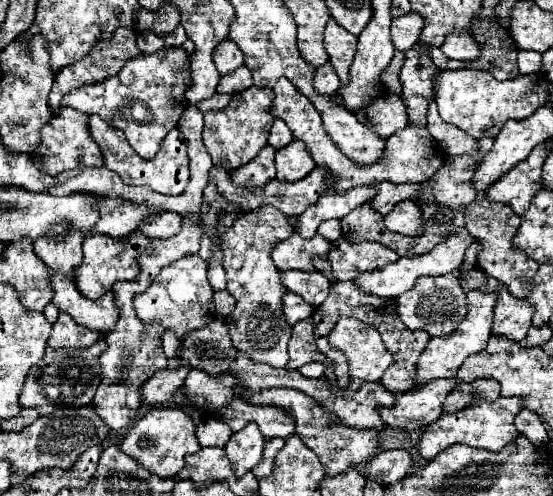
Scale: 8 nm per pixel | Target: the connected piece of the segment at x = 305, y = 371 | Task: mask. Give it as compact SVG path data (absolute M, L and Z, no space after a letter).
M308 363L299 369L300 373L309 378L319 378L324 374L325 368L320 363Z

